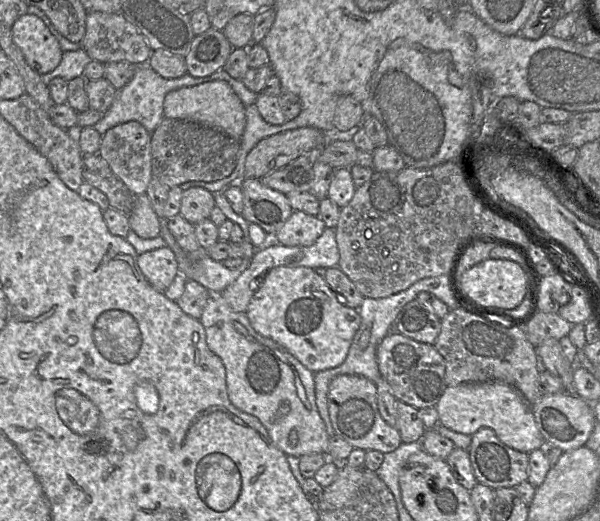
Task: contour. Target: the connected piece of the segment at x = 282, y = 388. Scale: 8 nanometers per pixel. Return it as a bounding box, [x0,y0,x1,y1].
[199,294,329,458]

